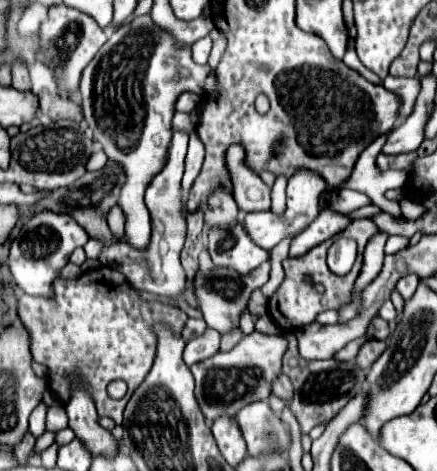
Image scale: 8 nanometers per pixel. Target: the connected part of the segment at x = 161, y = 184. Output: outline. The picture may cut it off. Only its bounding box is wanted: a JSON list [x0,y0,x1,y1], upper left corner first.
[100,132,188,300]

